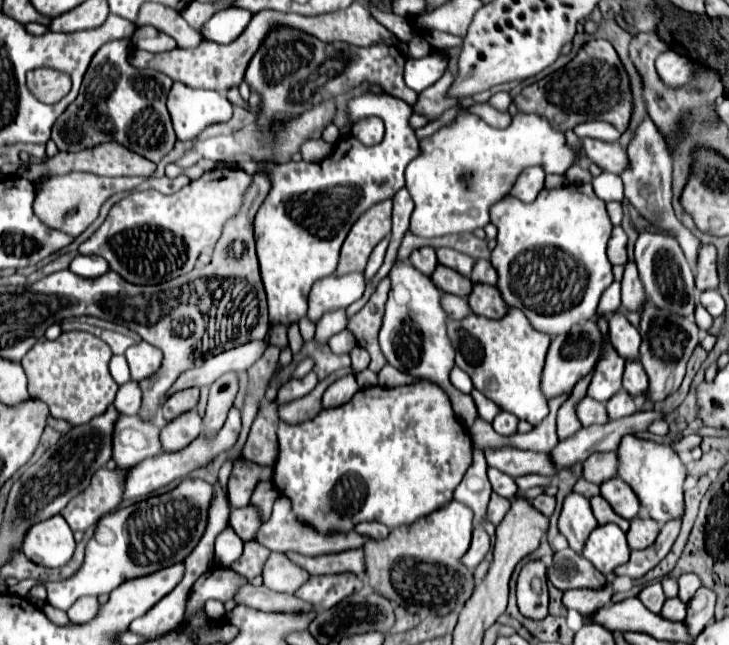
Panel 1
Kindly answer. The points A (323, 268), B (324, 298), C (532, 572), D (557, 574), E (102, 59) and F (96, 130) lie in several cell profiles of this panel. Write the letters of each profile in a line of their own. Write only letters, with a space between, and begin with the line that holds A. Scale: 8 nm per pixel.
A
B
C
D
E F

